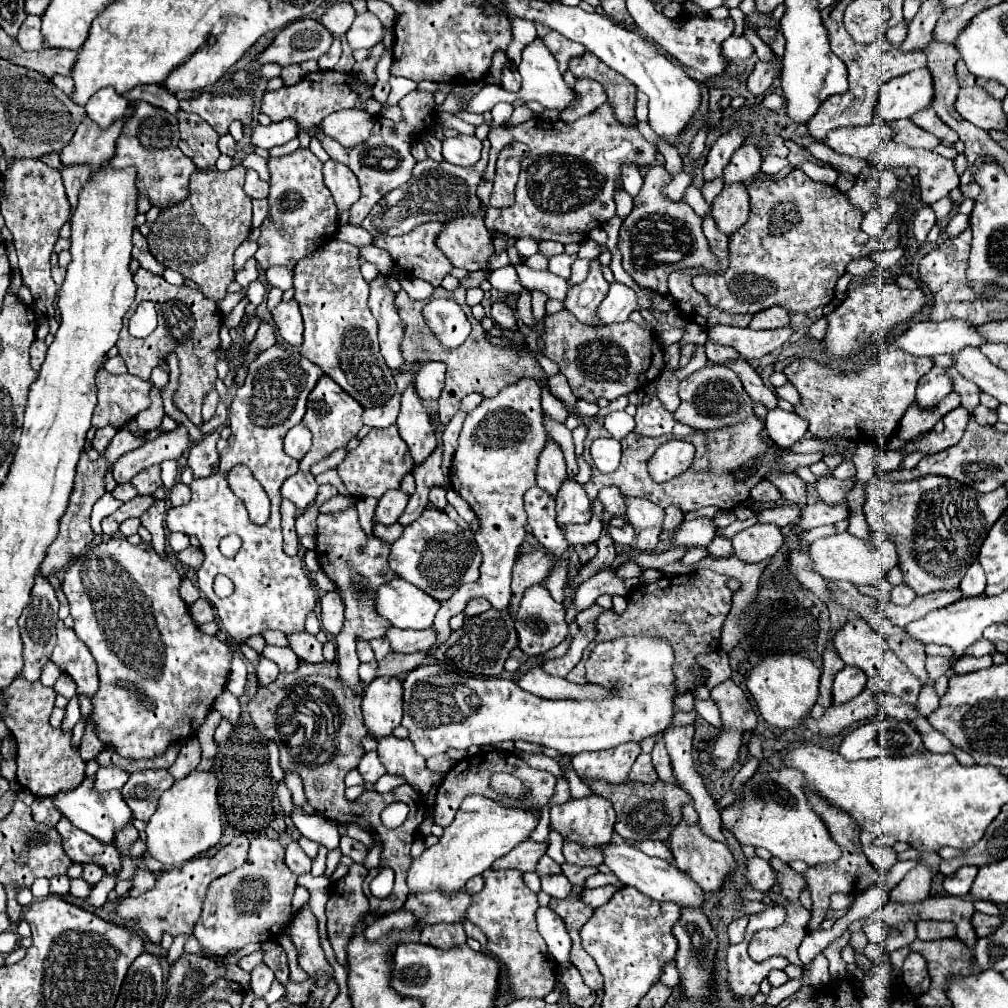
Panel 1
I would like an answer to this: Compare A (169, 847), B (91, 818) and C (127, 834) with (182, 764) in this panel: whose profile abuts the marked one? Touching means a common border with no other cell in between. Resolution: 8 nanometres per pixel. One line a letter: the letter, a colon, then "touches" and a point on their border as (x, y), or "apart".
A: touches (186, 776)
B: apart
C: apart

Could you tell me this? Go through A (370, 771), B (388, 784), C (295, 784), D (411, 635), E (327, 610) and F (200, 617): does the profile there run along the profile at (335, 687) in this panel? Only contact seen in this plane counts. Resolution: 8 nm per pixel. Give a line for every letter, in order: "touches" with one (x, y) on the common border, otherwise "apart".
A: touches (360, 759)
B: touches (390, 791)
C: touches (302, 782)
D: apart
E: apart
F: apart

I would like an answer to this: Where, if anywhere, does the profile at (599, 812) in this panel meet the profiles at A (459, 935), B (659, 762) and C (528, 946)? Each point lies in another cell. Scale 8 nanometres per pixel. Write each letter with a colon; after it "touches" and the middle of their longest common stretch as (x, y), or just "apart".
A: apart
B: apart
C: apart

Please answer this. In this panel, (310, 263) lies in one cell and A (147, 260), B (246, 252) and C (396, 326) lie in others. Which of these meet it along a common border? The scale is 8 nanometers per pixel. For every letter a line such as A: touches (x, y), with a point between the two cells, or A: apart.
A: apart
B: apart
C: touches (377, 329)

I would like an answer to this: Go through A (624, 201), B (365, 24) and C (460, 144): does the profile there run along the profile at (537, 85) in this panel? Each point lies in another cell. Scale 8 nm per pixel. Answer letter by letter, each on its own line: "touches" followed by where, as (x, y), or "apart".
A: apart
B: apart
C: apart

